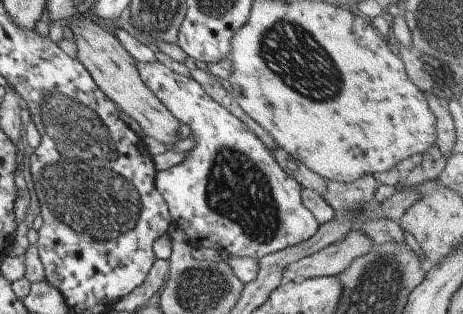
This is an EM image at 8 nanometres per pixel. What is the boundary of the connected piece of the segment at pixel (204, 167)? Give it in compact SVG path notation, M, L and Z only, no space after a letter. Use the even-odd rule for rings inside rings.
M137 61L137 70L139 70L139 76L141 80L145 82L145 86L159 98L159 100L165 105L165 108L179 120L189 126L191 129L190 137L193 139L193 148L189 150L187 158L183 162L179 162L177 166L169 168L169 170L156 171L155 177L155 186L161 196L165 199L165 202L168 204L168 209L170 216L173 219L173 224L177 226L178 229L183 231L187 236L188 240L194 247L204 247L217 250L223 254L230 256L241 256L245 258L255 258L255 260L260 259L261 257L267 256L268 254L283 250L285 247L293 246L306 240L309 240L318 229L317 219L305 208L305 205L302 203L302 186L291 176L287 176L286 172L283 172L280 164L275 160L274 154L265 148L265 144L257 138L257 134L253 134L245 122L241 122L239 118L233 116L232 112L229 112L229 109L221 106L214 98L211 98L207 92L204 91L204 88L191 76L183 76L175 71L172 71L168 66L161 64L161 62L153 62L153 64L145 64L145 62Z

